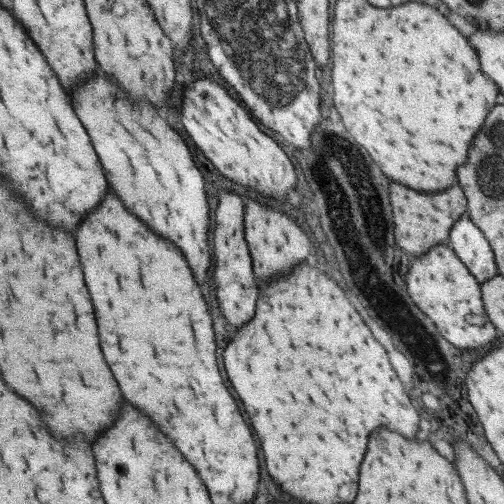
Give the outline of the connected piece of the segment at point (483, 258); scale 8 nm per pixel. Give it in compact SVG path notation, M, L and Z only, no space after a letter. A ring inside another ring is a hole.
M460 216L460 220L456 220L446 244L466 264L466 268L480 284L496 276L492 248L484 234L470 222L468 216Z

